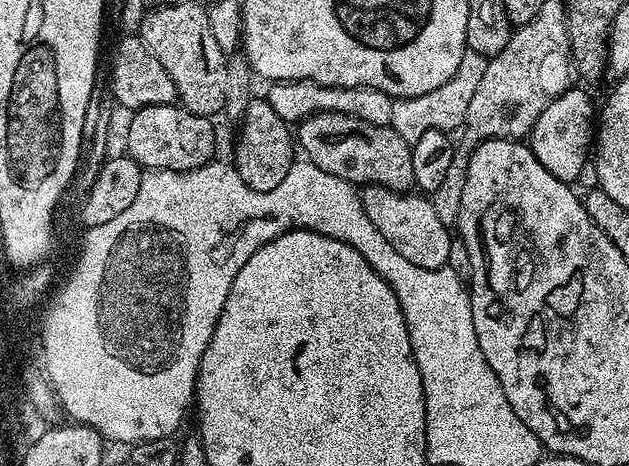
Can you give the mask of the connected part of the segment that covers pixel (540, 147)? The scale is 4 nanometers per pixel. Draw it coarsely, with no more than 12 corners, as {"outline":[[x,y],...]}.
{"outline":[[579,85],[529,134],[531,152],[562,183],[588,170],[597,107]]}

